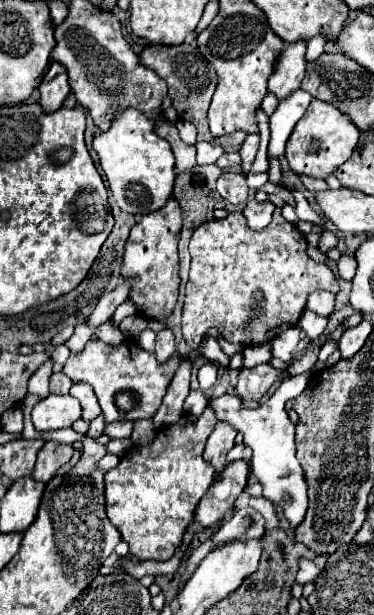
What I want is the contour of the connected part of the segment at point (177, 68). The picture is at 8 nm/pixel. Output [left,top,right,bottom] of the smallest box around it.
[139,44,217,142]

